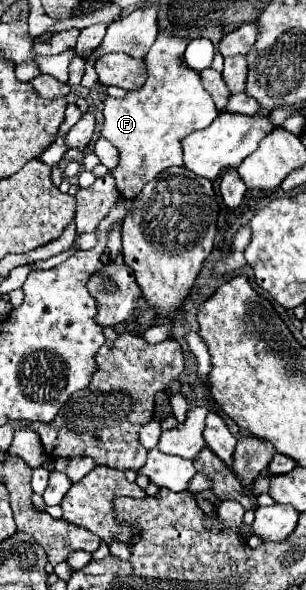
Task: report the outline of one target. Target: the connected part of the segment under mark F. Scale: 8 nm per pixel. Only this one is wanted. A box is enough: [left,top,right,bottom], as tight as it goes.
[101,30,217,198]

